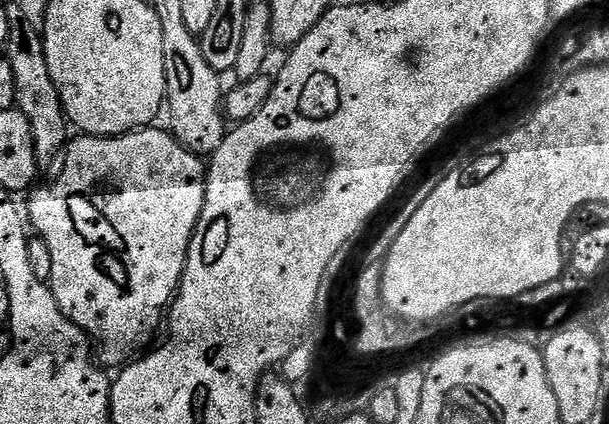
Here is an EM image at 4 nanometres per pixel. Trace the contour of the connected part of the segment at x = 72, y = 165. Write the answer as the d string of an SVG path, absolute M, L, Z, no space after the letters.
M157 125L142 127L139 131L129 131L126 135L111 135L108 137L85 135L77 138L81 139L75 140L74 143L72 140L63 152L63 158L59 163L61 172L58 173L57 180L50 187L38 186L28 196L30 199L29 211L27 207L27 223L32 230L33 227L37 230L34 231L36 238L42 239L47 245L47 253L51 257L51 277L47 281L47 286L53 292L61 312L78 329L84 331L90 340L97 342L98 339L99 342L110 343L113 347L121 346L126 347L129 351L138 350L137 352L140 352L142 350L140 347L148 341L149 334L160 323L162 326L163 316L172 304L173 297L177 294L177 288L181 285L181 274L189 256L189 246L205 204L207 163L202 156L194 155L192 151L188 151L168 130L162 129L160 131Z

